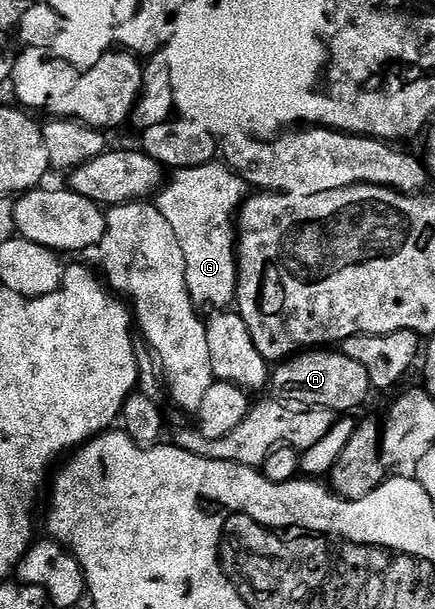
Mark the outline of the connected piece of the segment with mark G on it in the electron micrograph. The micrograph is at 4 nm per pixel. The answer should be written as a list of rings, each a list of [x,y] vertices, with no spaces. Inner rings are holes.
[[[215,159],[204,166],[175,170],[155,194],[156,209],[174,227],[186,255],[186,287],[197,306],[228,307],[236,300],[238,229],[234,222],[249,193],[249,185]]]

